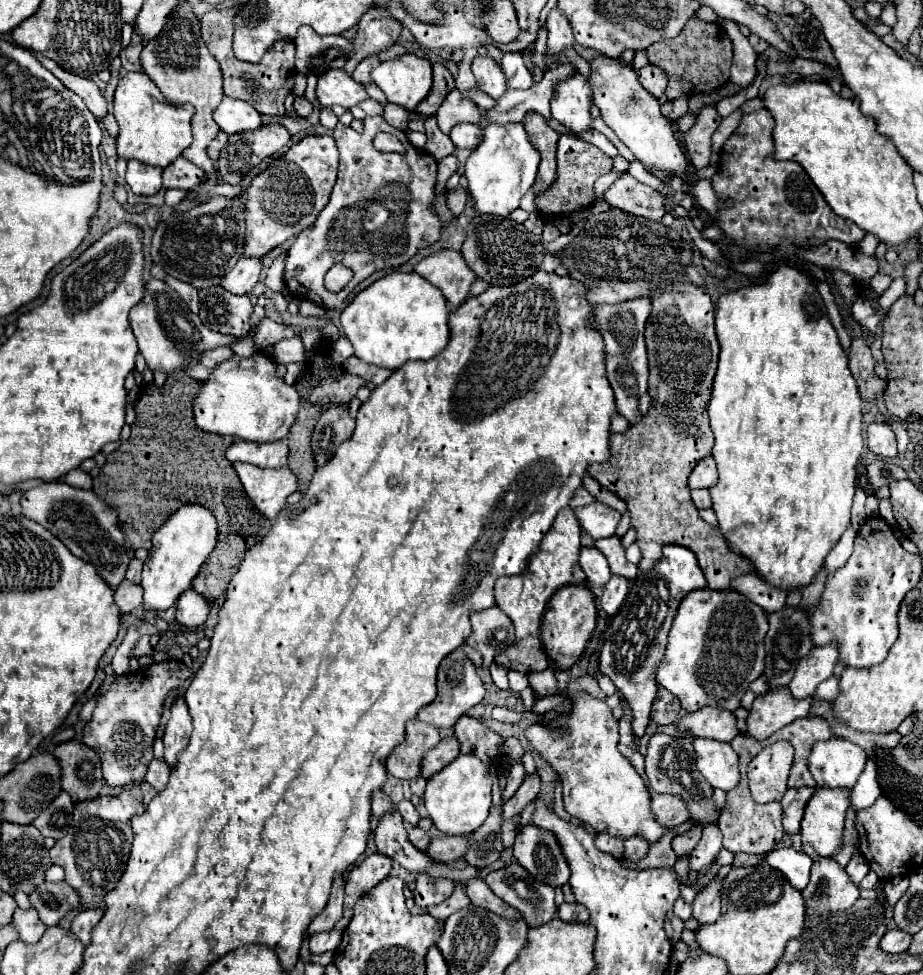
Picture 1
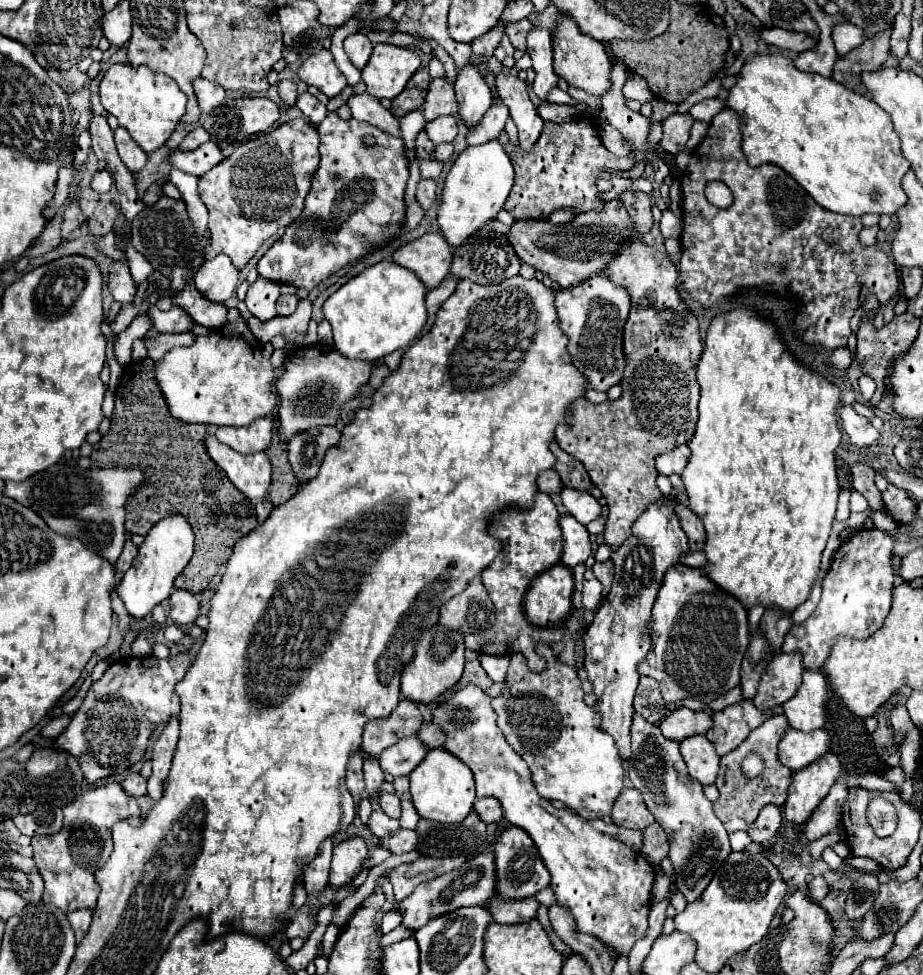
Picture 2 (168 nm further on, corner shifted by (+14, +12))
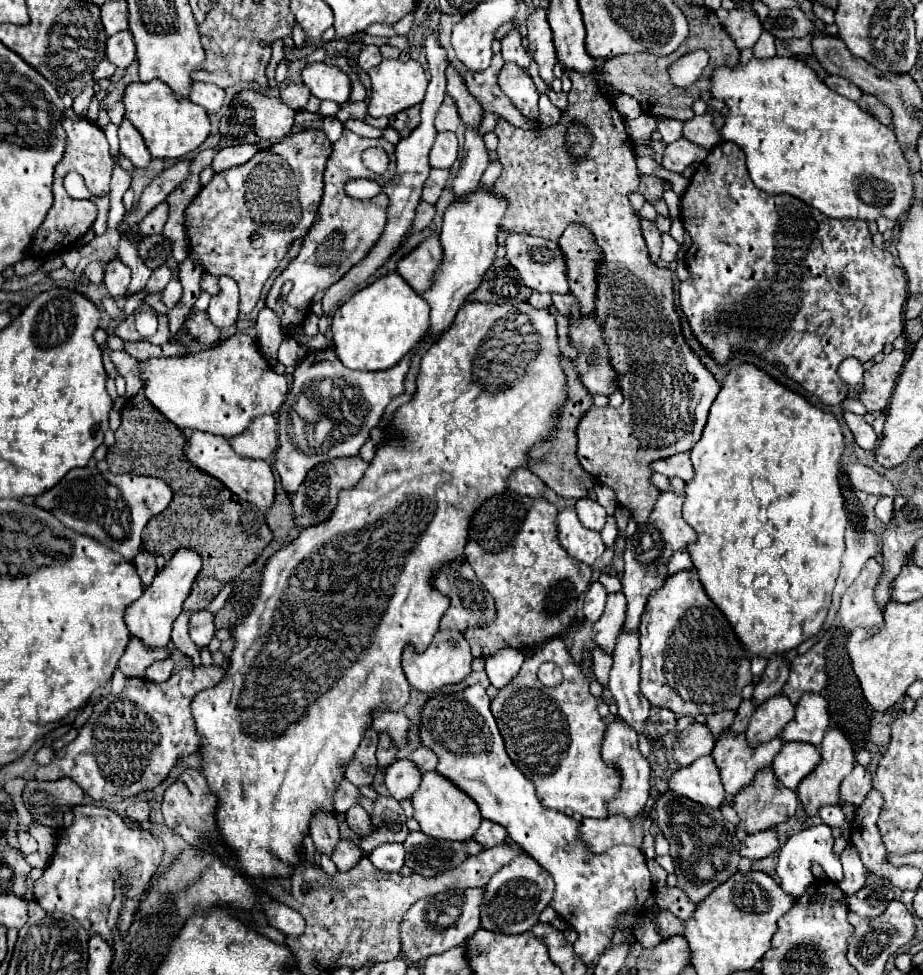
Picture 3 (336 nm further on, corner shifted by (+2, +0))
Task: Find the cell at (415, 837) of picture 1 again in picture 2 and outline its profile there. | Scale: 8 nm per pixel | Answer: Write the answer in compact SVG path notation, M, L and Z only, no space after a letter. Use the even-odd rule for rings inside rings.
M372 812L366 826L374 836L390 836L390 832L396 832L400 828L398 820L390 820L384 812Z

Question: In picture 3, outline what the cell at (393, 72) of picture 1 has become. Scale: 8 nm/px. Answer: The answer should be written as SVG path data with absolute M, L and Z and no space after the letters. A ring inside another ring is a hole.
M382 60L376 68L370 70L370 78L372 78L372 96L368 102L368 114L370 116L392 116L398 114L414 104L420 104L424 100L426 94L426 86L428 86L428 78L424 72L424 66L416 60L408 60L408 62L400 62L400 60Z

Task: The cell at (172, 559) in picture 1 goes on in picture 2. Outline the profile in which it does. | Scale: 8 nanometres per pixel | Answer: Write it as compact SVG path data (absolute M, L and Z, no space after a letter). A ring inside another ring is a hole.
M168 516L160 520L158 524L152 526L148 532L144 544L138 550L138 556L134 558L132 568L124 574L120 586L118 586L118 596L122 598L128 614L132 618L146 618L154 606L164 602L172 588L176 576L186 568L194 554L194 532L192 526L186 522L184 516Z

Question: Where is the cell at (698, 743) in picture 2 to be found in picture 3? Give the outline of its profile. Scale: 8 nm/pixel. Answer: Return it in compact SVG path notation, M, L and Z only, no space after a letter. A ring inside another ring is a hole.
M702 756L690 766L678 768L670 778L670 790L710 808L718 808L724 800L722 778L712 756Z

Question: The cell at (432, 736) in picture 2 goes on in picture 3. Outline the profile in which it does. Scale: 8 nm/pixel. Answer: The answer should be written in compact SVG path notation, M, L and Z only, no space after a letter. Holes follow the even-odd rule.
M426 746L416 748L416 750L410 754L410 760L412 760L422 772L436 770L436 766L438 766L438 756L434 756L434 752L430 752Z

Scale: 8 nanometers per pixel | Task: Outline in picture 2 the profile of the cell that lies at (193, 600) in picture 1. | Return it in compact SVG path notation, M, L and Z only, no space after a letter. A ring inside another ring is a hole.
M174 590L170 600L170 618L178 624L178 626L190 626L194 624L194 620L198 618L198 610L200 610L200 596L188 592L188 590Z

